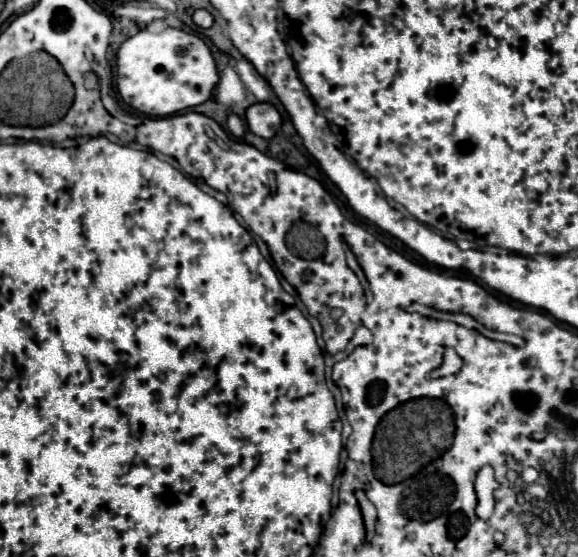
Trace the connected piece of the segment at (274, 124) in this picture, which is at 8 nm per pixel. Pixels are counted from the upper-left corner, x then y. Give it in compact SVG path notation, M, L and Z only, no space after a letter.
M257 102L247 108L247 126L261 138L273 138L281 128L281 114L269 102Z

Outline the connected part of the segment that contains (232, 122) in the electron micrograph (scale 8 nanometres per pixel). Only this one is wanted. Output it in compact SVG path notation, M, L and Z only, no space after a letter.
M229 114L229 118L227 118L227 128L229 128L229 132L231 132L233 136L237 136L237 138L241 138L243 132L245 132L245 126L243 126L243 122L241 122L241 118L239 118L237 114Z

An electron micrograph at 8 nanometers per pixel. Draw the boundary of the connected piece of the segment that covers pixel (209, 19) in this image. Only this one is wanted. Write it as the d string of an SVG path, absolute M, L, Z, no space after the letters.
M195 10L195 14L193 14L193 22L199 26L199 28L211 28L211 24L213 24L213 16L207 12L207 10Z

